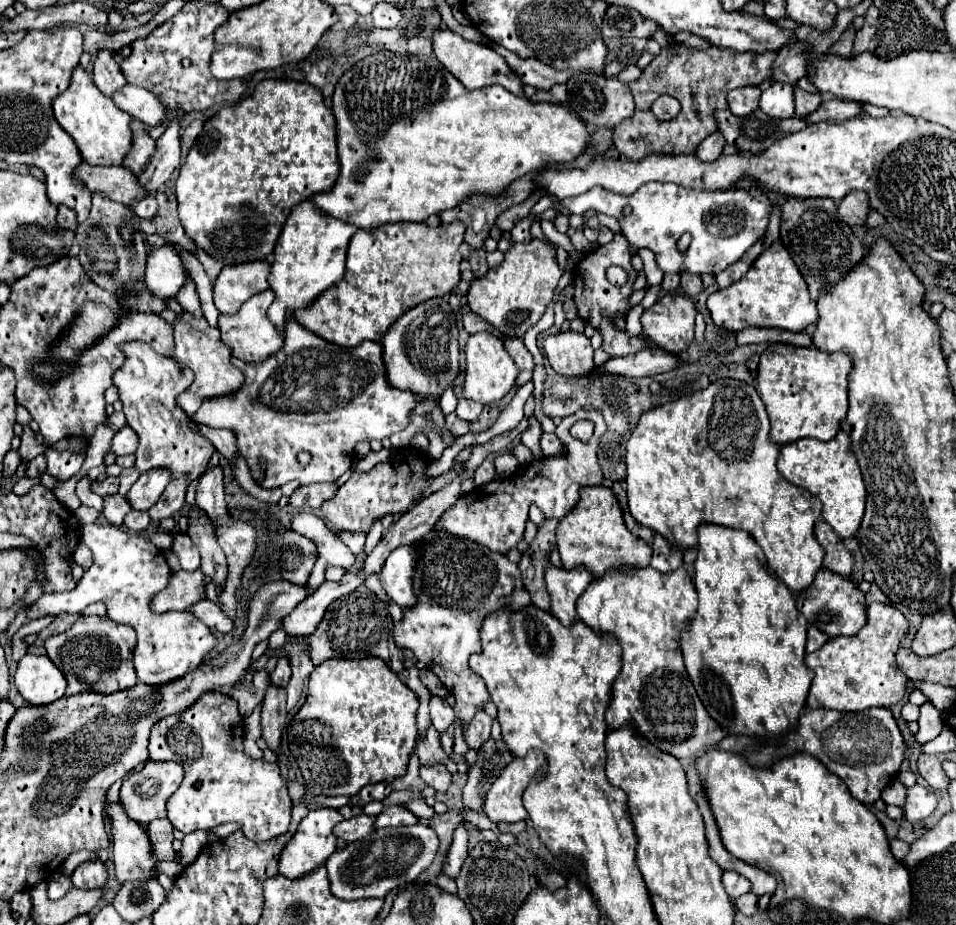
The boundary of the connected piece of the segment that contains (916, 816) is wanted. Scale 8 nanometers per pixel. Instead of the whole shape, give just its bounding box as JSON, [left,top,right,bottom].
[905,783,937,821]

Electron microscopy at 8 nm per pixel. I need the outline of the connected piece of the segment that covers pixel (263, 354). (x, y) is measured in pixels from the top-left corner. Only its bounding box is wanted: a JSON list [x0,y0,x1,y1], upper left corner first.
[219,289,283,363]

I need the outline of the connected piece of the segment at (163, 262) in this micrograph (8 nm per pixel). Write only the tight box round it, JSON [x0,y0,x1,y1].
[143,245,189,299]

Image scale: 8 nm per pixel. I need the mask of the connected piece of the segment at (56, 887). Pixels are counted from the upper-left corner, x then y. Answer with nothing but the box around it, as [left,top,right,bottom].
[47,875,71,901]

